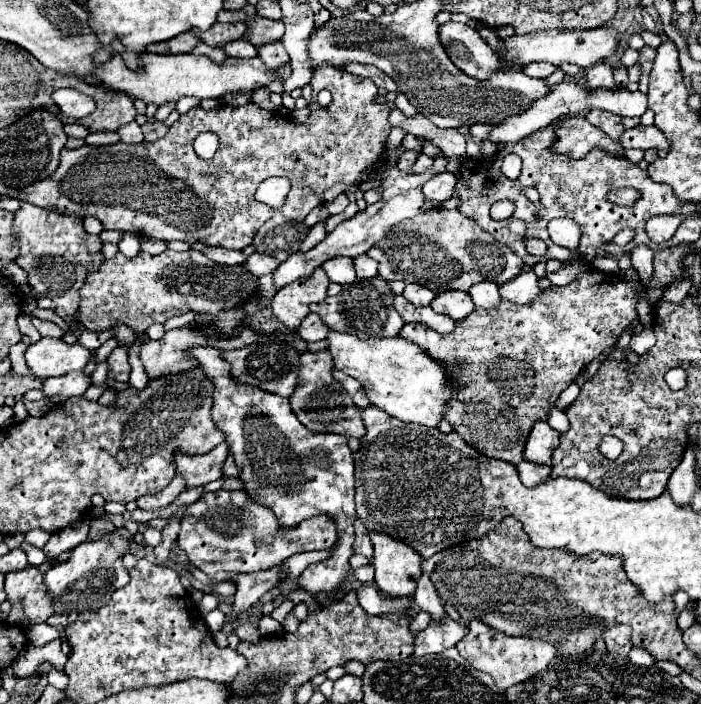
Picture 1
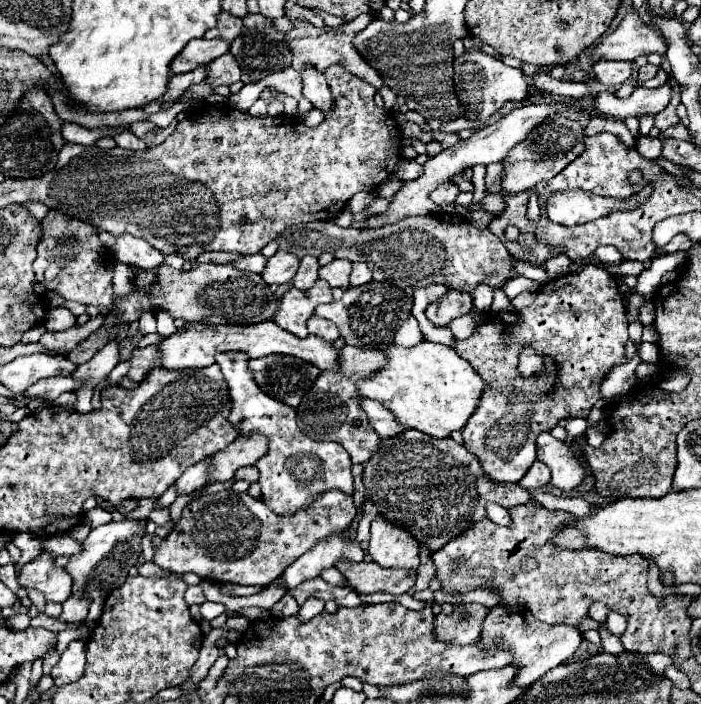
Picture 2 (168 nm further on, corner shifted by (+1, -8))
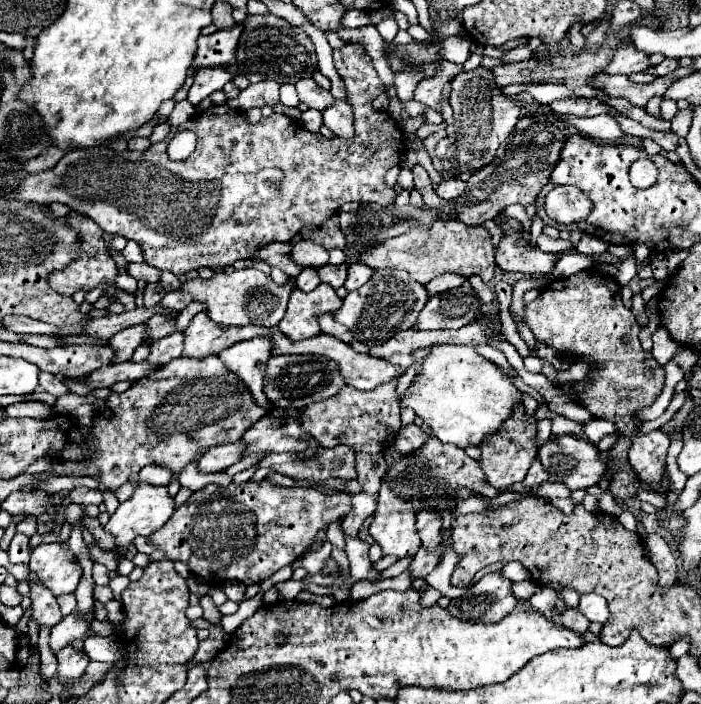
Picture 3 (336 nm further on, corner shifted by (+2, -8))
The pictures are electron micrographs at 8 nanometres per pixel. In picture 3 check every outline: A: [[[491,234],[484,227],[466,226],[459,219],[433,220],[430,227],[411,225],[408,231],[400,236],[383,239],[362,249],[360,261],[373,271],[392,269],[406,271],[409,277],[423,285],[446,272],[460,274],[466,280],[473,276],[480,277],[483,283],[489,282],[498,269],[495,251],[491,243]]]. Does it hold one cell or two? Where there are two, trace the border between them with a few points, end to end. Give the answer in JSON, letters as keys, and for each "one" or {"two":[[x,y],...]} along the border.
{"A":"one"}

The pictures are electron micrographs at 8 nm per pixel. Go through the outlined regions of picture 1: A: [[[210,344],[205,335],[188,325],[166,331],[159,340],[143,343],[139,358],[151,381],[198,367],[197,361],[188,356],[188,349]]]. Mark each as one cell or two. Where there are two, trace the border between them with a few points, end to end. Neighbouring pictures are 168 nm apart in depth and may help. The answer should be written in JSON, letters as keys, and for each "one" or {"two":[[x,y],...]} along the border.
{"A":"one"}

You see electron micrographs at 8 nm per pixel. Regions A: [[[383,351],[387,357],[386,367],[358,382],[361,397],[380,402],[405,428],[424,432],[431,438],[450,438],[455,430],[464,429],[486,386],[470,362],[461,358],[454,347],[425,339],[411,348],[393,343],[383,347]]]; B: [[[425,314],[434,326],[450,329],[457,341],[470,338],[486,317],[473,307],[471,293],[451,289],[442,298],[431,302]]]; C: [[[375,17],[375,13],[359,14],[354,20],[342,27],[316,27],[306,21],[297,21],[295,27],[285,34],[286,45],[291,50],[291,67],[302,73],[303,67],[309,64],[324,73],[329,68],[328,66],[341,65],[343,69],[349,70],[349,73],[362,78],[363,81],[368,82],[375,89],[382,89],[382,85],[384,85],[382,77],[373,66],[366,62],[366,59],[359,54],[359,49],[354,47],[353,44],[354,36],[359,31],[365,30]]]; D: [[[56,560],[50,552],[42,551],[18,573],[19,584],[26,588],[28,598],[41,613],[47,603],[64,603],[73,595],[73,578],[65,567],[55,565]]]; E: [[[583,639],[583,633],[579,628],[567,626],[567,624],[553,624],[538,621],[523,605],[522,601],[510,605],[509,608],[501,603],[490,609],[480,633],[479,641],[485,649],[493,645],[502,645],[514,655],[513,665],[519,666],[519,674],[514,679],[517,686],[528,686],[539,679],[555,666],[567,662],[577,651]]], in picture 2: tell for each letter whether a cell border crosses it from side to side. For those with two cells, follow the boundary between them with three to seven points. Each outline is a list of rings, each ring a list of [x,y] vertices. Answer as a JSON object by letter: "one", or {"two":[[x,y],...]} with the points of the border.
{"A":"one","B":{"two":[[473,307],[466,314],[456,317],[447,327]]},"C":"one","D":{"two":[[26,589],[38,589],[45,596],[47,602]]},"E":"one"}

